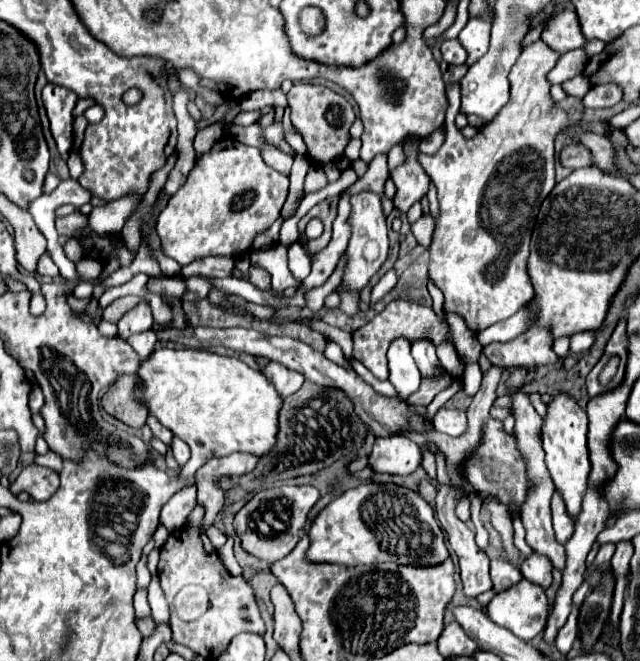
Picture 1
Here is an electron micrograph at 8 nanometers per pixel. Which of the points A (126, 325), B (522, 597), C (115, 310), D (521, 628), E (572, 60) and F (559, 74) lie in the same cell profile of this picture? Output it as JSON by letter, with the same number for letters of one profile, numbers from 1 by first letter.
{"A":1,"B":2,"C":3,"D":2,"E":4,"F":4}

